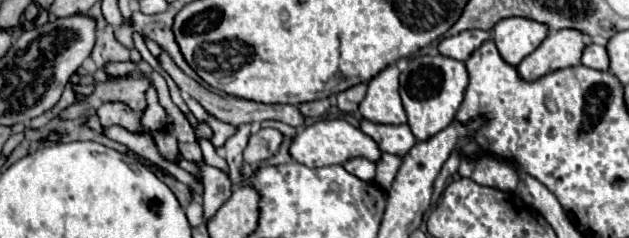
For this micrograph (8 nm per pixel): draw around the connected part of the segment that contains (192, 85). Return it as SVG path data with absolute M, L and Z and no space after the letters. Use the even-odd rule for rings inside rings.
M162 50L160 52L160 56L158 56L158 64L166 70L166 74L178 84L178 88L180 90L184 90L184 92L188 92L194 100L198 100L212 116L216 116L218 120L222 120L222 122L230 122L230 124L234 124L234 126L240 126L240 124L250 124L250 122L262 122L262 120L282 120L284 124L290 124L290 126L294 126L294 128L298 128L298 126L302 126L304 124L304 118L302 118L302 114L298 114L298 106L282 106L282 104L274 104L274 106L268 106L268 104L258 104L258 102L250 102L250 100L238 100L238 98L234 98L234 96L226 96L226 98L222 98L222 96L218 96L218 94L214 94L214 92L210 92L210 90L206 90L204 86L200 86L196 80L192 80L190 76L186 76L176 64L174 64L174 60L168 56L168 52L166 50Z

